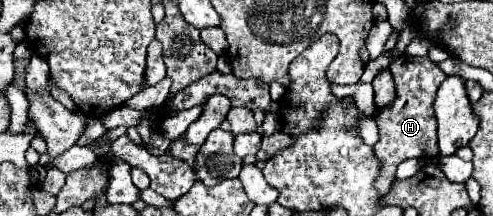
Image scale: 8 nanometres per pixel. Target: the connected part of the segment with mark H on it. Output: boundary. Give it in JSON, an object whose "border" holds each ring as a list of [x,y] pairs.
{"border":[[[402,54],[392,66],[390,72],[396,82],[396,100],[392,108],[382,108],[376,114],[376,124],[380,128],[380,140],[374,144],[374,156],[380,164],[374,188],[384,196],[390,192],[390,184],[396,178],[396,168],[406,158],[430,158],[436,154],[436,116],[434,100],[436,92],[446,80],[446,74],[434,66],[428,58]]]}

